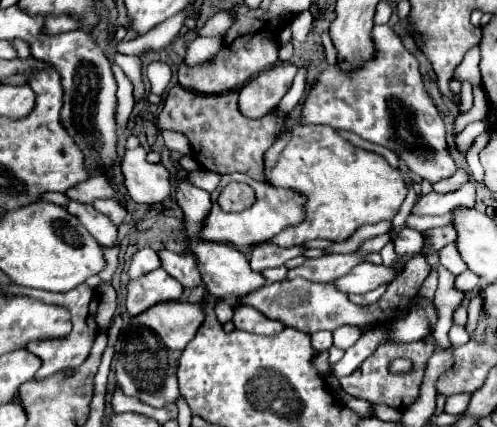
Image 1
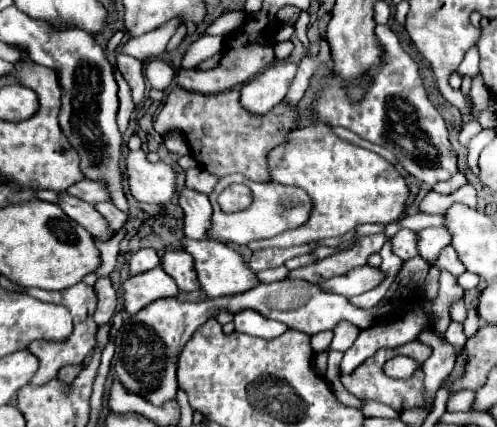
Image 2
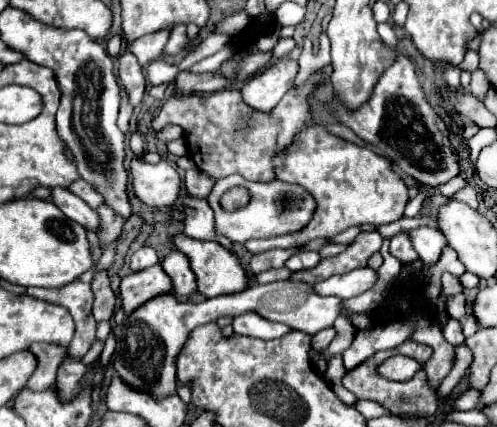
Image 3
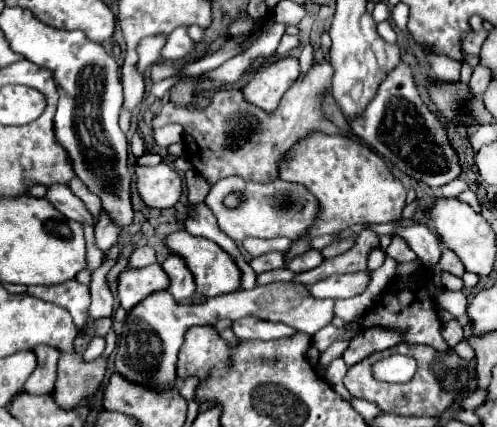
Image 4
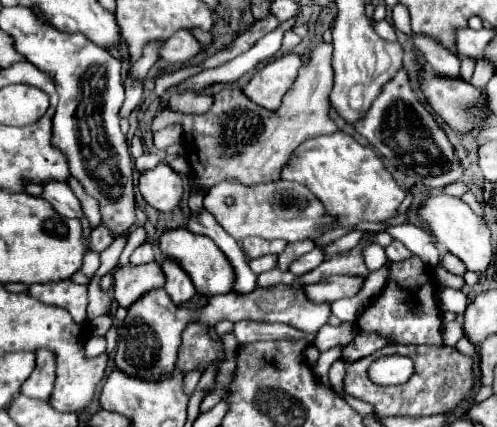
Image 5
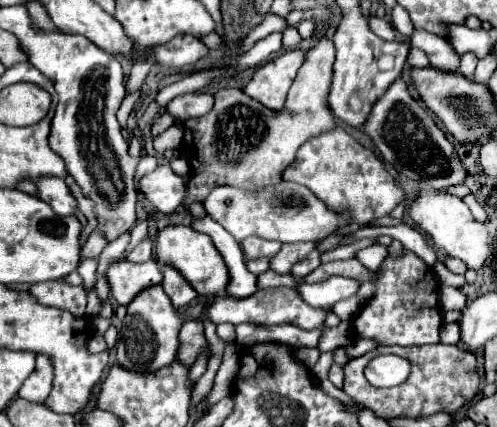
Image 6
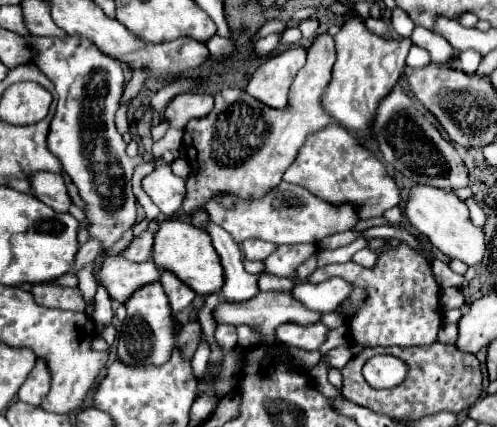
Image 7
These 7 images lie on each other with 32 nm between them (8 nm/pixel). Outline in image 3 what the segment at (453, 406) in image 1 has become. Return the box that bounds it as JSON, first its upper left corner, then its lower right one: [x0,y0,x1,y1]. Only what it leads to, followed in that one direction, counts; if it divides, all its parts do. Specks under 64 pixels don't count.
[450,390,480,410]

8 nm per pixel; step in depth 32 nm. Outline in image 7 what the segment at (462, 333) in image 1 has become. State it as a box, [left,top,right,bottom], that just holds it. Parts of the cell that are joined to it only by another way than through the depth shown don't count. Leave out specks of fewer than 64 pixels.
[438,324,458,344]

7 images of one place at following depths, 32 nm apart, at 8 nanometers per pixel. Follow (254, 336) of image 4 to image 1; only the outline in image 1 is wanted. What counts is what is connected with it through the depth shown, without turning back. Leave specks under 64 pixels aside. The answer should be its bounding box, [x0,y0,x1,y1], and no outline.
[232,306,284,336]

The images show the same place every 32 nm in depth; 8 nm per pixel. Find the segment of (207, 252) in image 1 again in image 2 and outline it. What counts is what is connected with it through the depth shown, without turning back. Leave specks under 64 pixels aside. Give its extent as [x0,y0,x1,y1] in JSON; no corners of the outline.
[182,240,258,298]

